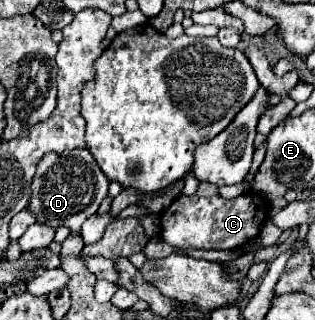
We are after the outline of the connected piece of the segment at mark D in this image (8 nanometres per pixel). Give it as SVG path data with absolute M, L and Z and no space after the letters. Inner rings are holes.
M88 148L68 150L62 154L46 154L38 164L36 176L32 180L30 210L36 214L38 222L48 226L68 226L72 232L80 232L86 218L96 214L100 202L108 196L108 178L102 174L94 156Z

